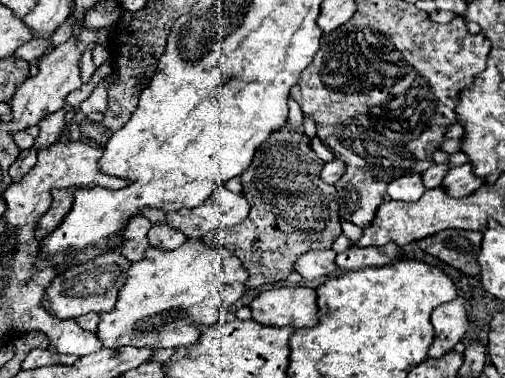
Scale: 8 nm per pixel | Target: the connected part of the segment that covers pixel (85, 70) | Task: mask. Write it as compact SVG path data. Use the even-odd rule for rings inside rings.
M91 43L80 60L80 74L83 84L89 82L96 66L92 61L92 50L97 46L97 43Z

